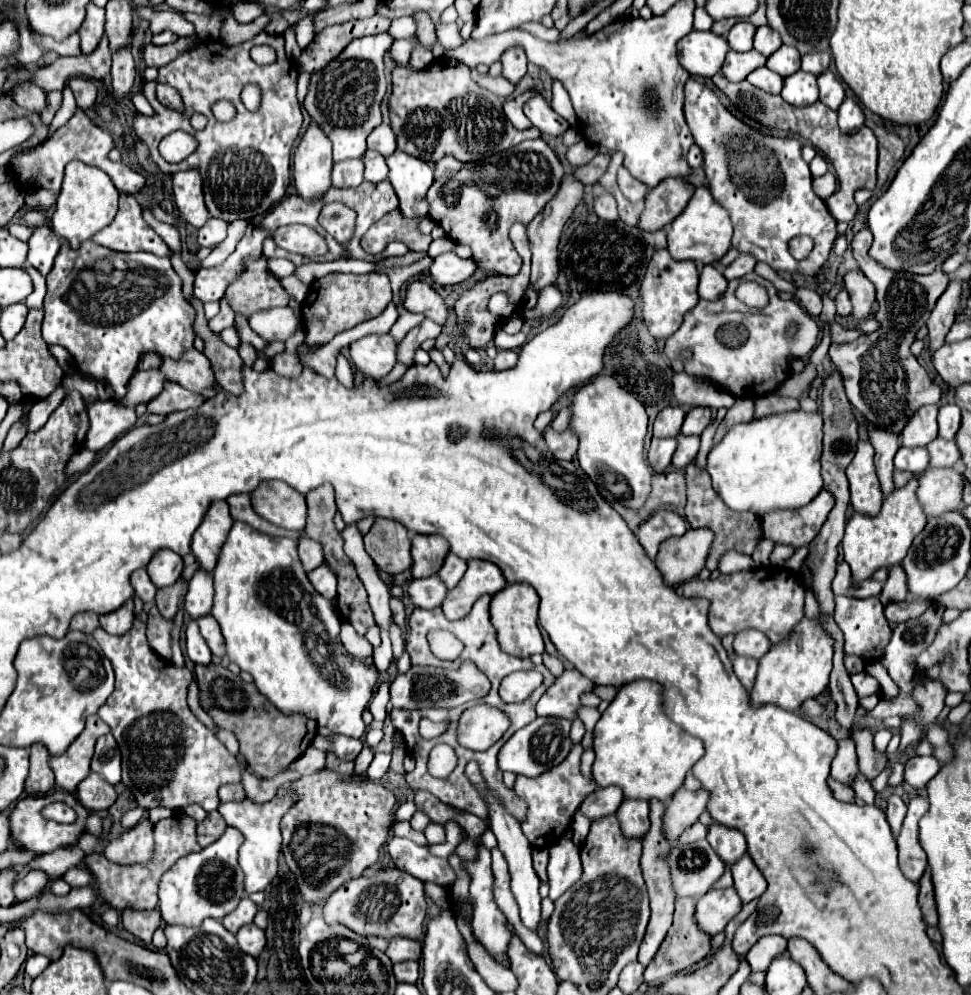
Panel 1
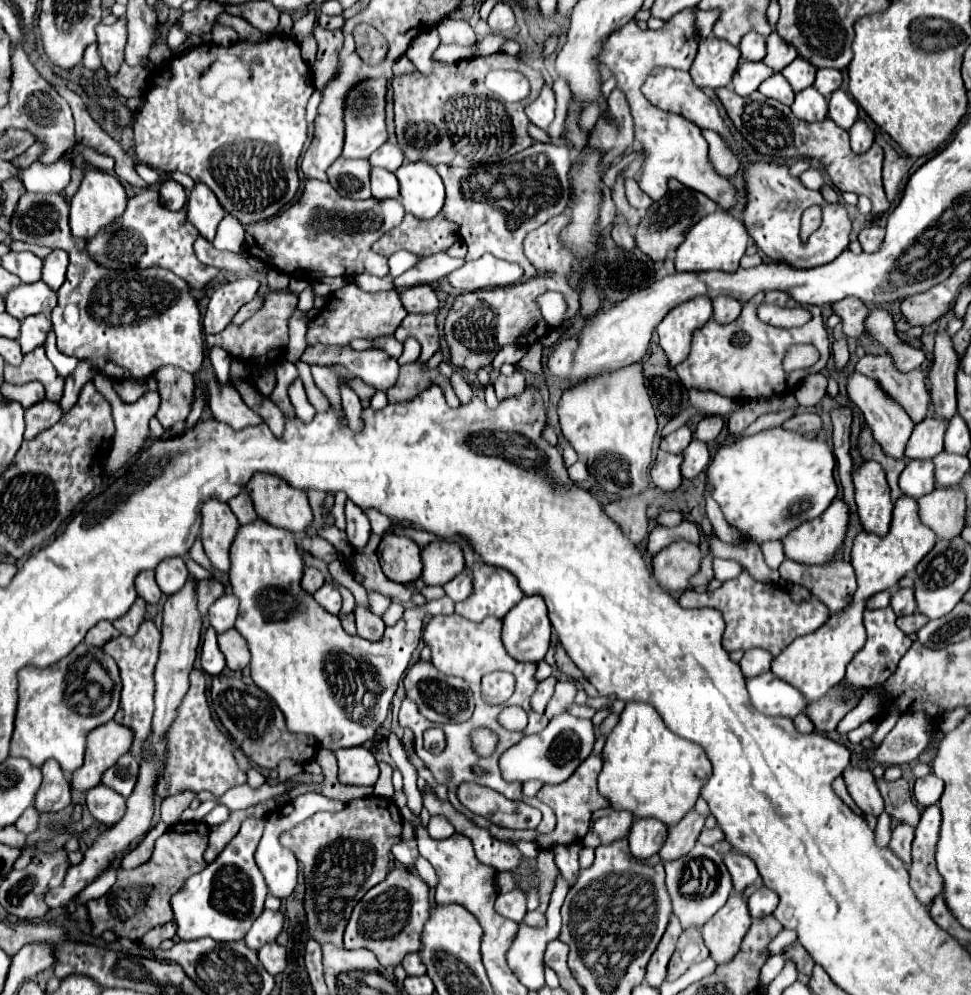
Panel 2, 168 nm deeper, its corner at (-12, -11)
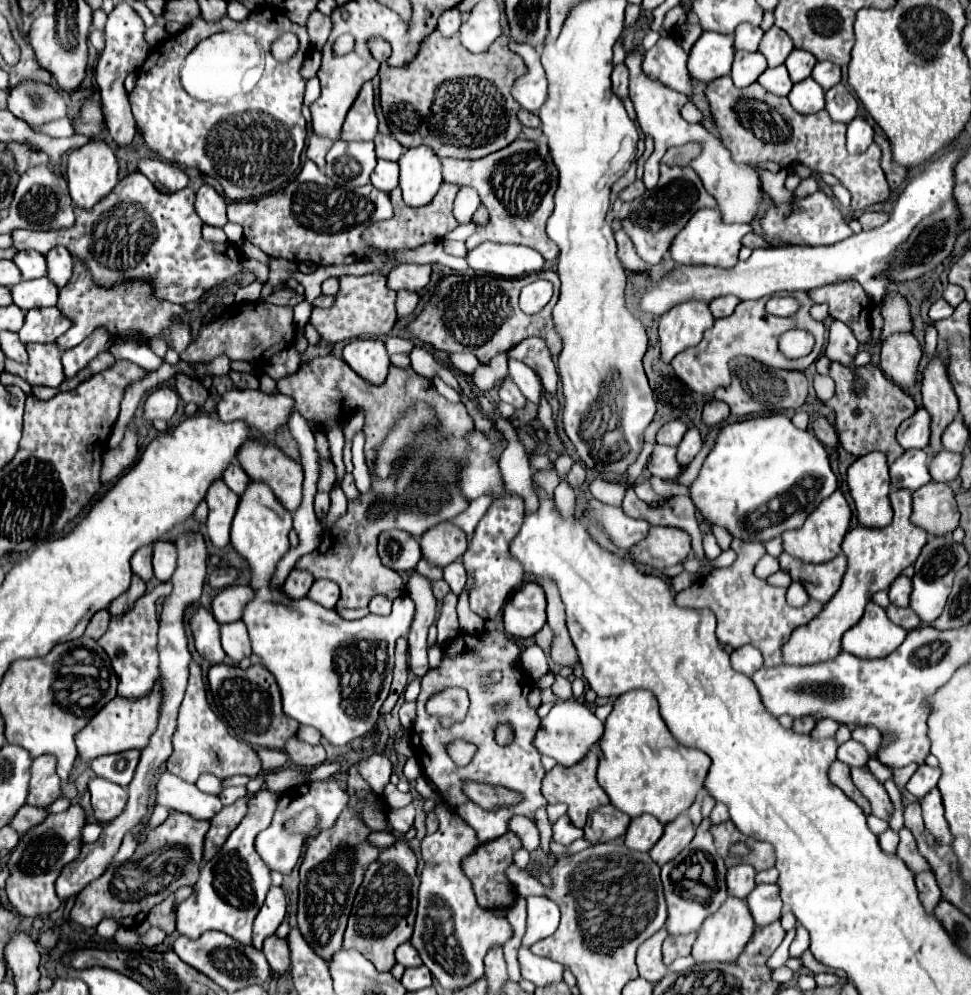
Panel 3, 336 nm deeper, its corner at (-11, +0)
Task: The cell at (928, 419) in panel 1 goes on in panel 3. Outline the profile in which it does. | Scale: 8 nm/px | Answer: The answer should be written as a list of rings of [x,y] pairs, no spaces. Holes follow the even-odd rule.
[[[919,408],[911,418],[907,418],[897,430],[897,442],[909,448],[927,448],[931,434],[931,418],[925,408]]]

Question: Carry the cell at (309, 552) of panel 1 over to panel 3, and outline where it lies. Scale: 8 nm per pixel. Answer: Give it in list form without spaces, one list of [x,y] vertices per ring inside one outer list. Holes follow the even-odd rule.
[[[293,568],[291,574],[287,576],[285,584],[283,584],[285,594],[287,594],[289,598],[295,598],[295,600],[305,598],[307,592],[309,592],[309,588],[311,588],[311,584],[313,584],[313,580],[315,580],[315,578],[313,578],[309,572],[305,572],[305,570],[301,570],[301,568]]]

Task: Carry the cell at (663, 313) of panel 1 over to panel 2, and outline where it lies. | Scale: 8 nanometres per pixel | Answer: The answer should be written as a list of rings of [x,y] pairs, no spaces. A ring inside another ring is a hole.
[[[694,297],[674,307],[658,325],[660,347],[666,351],[670,367],[682,363],[690,353],[694,331],[702,329],[712,317],[712,301],[708,297]]]

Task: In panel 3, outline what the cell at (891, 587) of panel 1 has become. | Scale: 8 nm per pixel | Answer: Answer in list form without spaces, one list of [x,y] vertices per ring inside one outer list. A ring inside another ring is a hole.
[[[899,576],[889,588],[891,604],[909,606],[909,596],[911,596],[911,580],[907,576]]]

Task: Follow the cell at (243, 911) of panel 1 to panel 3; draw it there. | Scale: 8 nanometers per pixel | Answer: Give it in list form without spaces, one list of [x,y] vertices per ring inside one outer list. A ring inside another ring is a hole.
[[[271,886],[271,890],[267,892],[267,900],[261,906],[253,924],[253,946],[257,950],[261,950],[261,944],[265,938],[275,934],[275,930],[285,918],[285,908],[287,908],[287,902],[285,902],[283,890]]]

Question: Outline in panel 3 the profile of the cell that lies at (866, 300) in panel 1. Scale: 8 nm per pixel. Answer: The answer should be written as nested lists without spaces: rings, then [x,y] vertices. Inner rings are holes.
[[[895,332],[881,342],[881,370],[897,384],[911,386],[921,360],[921,344],[911,332]]]

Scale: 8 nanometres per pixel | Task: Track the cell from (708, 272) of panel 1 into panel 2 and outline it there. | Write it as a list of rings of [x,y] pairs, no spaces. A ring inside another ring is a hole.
[[[722,295],[722,297],[714,299],[714,315],[712,315],[712,319],[716,323],[732,323],[740,315],[740,311],[742,311],[742,303],[734,301],[732,297]]]

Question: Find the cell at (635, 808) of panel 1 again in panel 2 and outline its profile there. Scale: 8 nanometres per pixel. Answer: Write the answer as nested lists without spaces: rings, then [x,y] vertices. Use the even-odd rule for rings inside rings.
[[[636,819],[628,835],[632,855],[640,859],[656,855],[662,849],[664,841],[666,841],[666,825],[656,819]]]

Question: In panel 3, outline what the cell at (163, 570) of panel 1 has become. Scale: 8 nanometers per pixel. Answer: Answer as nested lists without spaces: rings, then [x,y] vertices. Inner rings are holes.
[[[157,542],[153,546],[153,572],[159,582],[167,582],[177,568],[177,548],[173,542]]]

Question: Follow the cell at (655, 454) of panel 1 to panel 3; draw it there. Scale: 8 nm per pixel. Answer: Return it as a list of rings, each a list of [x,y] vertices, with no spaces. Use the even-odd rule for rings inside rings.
[[[655,444],[655,450],[649,458],[647,470],[653,476],[659,476],[663,480],[675,480],[681,474],[681,466],[679,466],[675,456],[677,456],[677,448]]]

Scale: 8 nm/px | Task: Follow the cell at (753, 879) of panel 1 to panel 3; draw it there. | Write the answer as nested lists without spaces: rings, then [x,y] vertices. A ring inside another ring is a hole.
[[[757,884],[747,896],[747,904],[757,926],[767,926],[781,918],[781,898],[777,884]]]

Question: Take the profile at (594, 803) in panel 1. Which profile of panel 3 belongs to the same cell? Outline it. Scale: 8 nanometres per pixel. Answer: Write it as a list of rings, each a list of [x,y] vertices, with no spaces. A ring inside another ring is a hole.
[[[607,804],[597,808],[585,826],[585,838],[591,842],[611,842],[625,834],[631,818],[617,810],[615,806]]]

